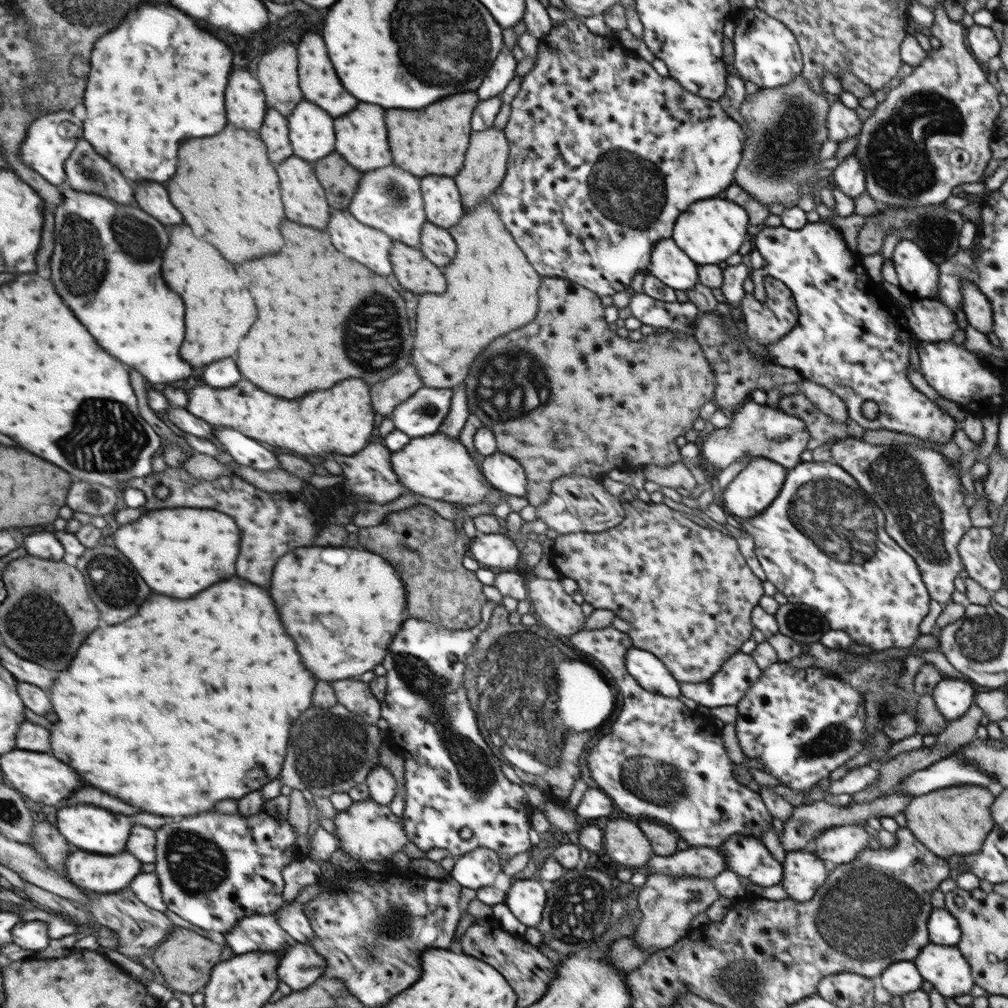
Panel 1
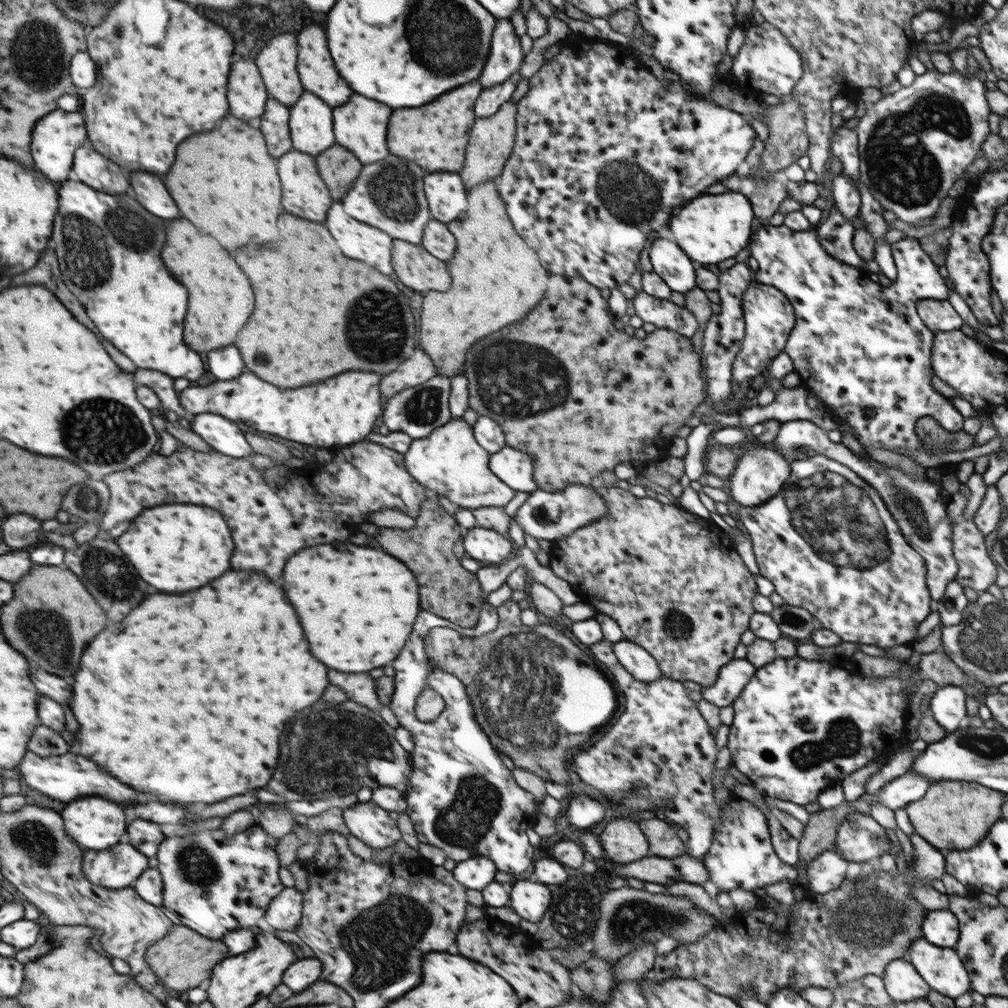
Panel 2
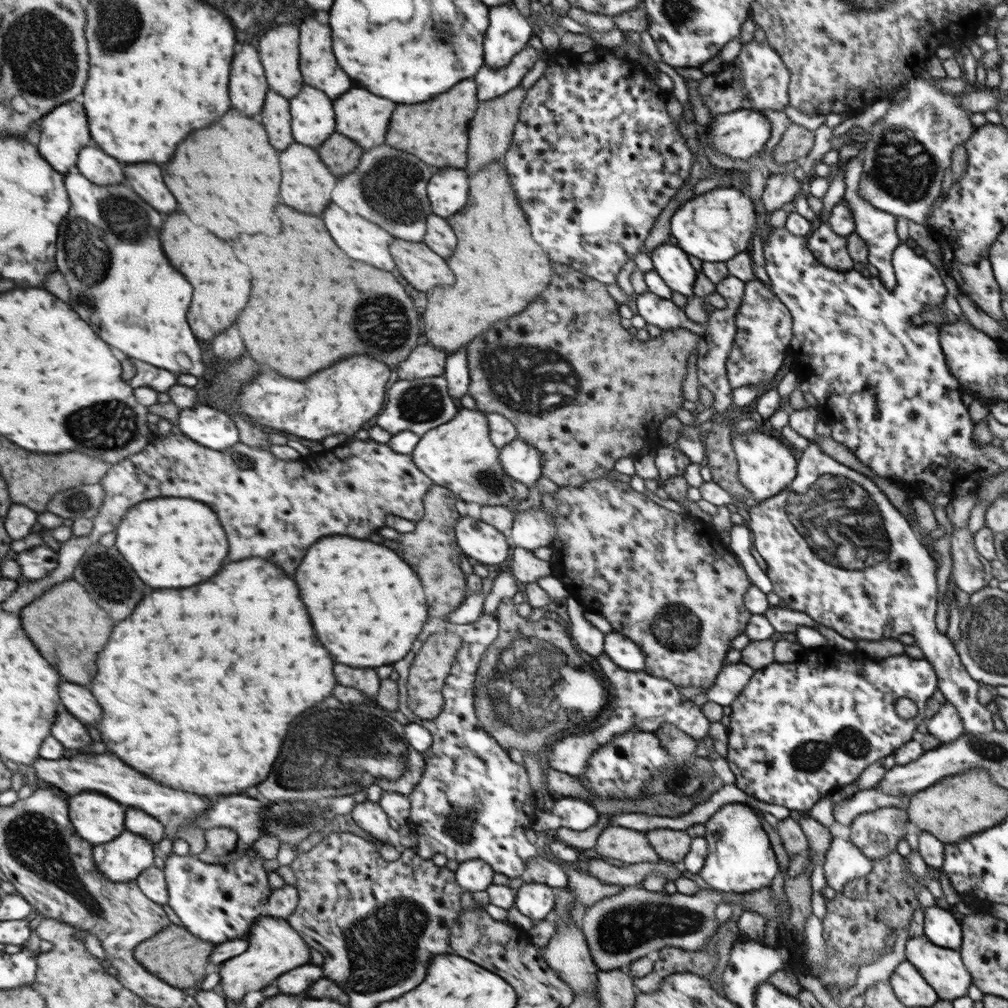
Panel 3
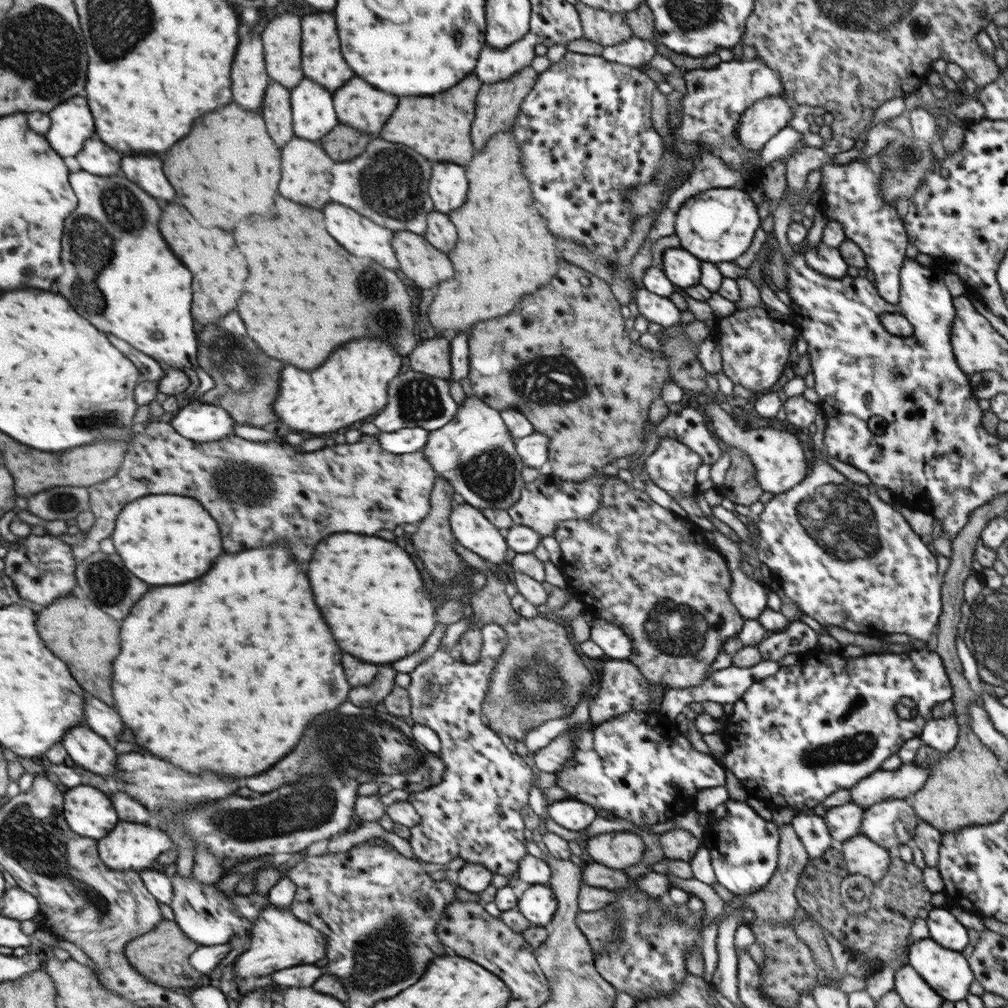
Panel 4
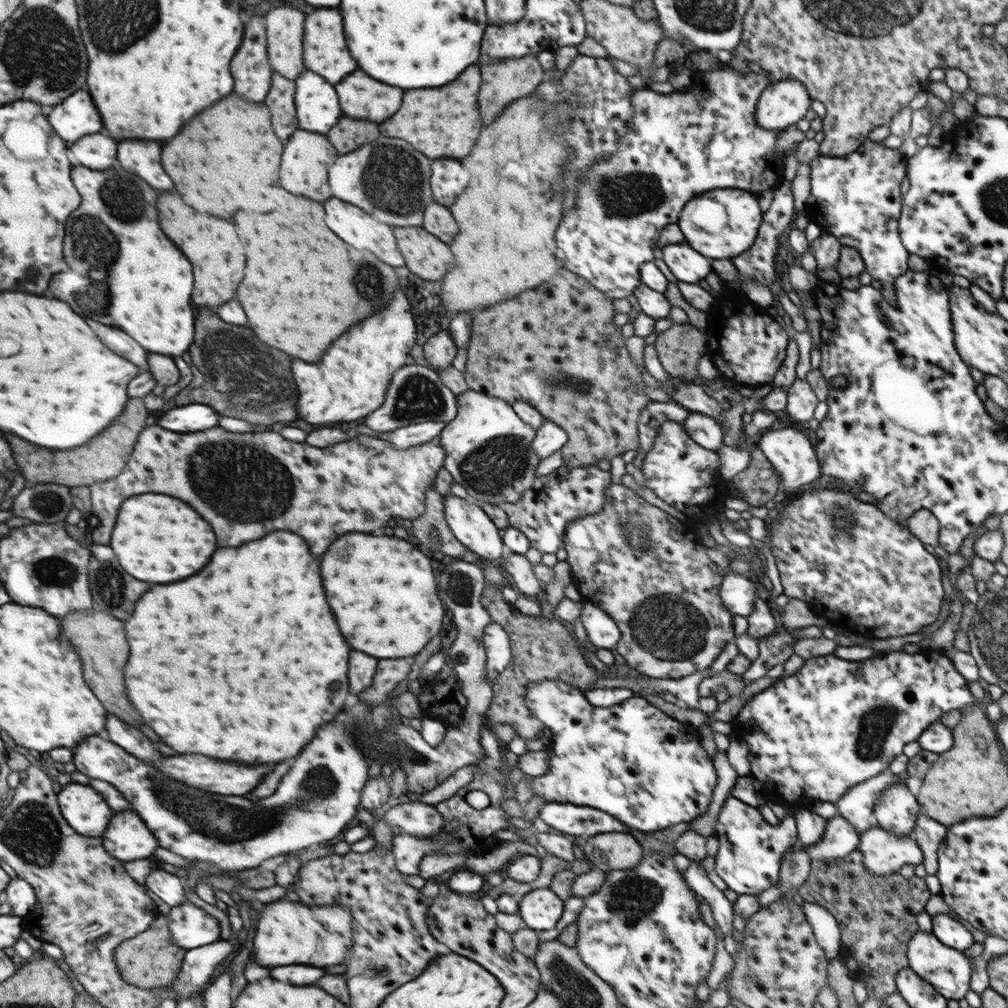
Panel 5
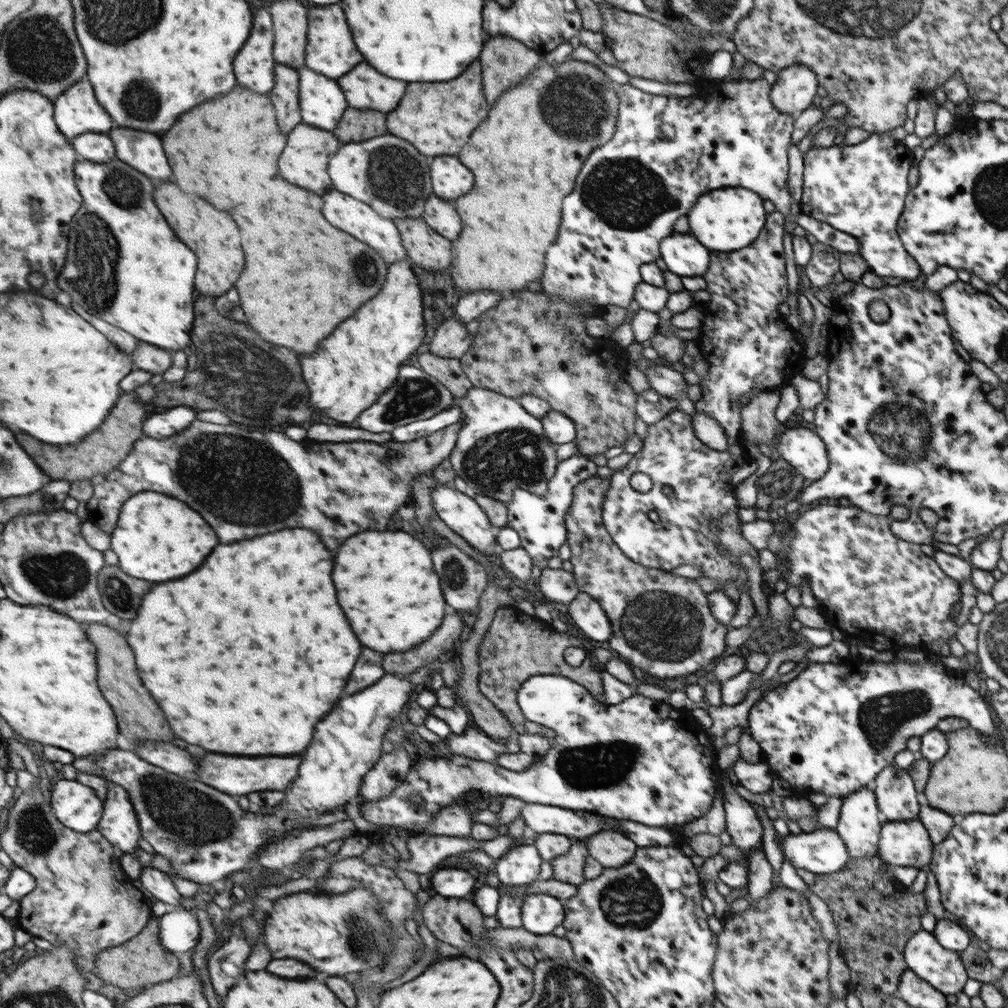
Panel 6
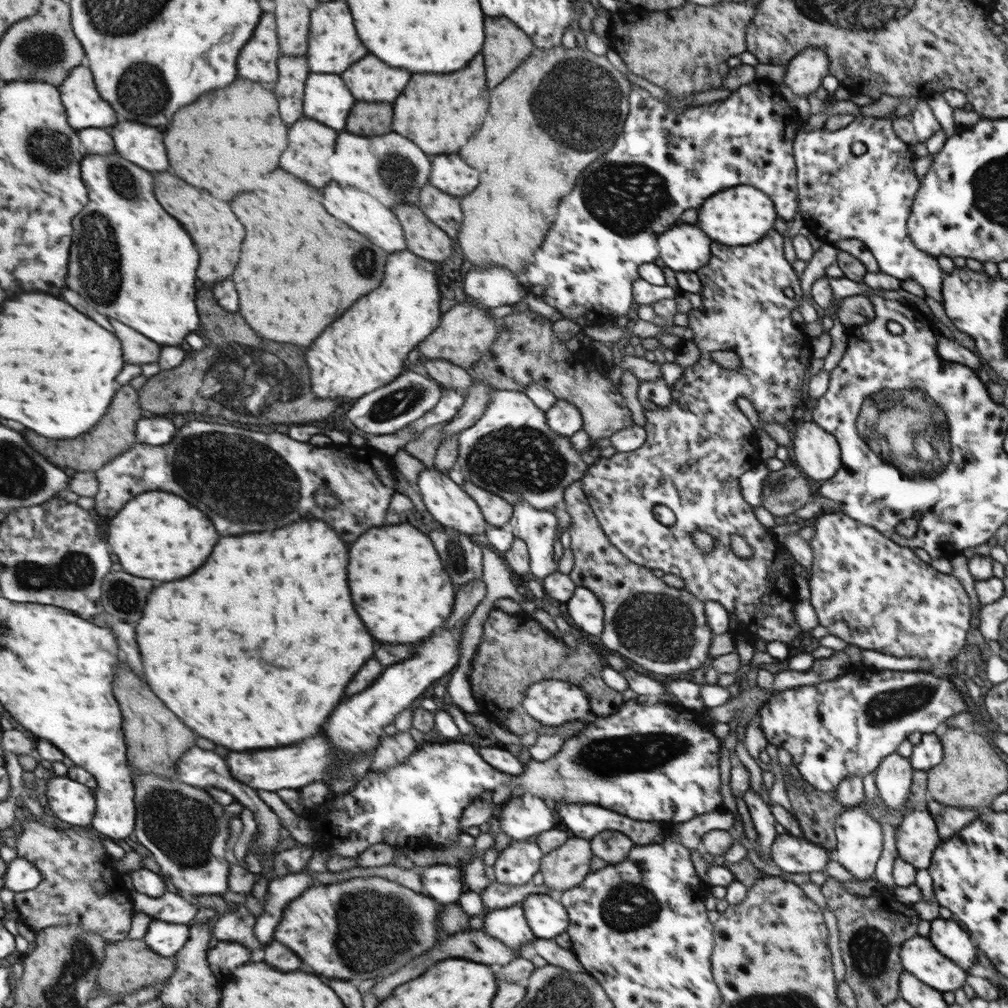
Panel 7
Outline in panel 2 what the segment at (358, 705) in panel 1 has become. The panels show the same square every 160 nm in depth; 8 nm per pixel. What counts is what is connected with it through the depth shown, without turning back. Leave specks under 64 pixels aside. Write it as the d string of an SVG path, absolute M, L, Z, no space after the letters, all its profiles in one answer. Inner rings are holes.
M331 670L331 684L341 686L350 700L359 706L372 711L378 711L382 707L378 700L376 680L371 680L367 674L345 674Z

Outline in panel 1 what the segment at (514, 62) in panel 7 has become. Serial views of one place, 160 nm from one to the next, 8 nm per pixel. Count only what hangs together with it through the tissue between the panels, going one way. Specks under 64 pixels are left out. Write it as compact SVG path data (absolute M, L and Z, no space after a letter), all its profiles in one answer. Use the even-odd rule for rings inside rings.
M494 126L482 131L475 131L471 136L471 148L467 148L467 164L463 164L463 172L453 178L459 184L459 192L463 192L463 204L470 211L483 201L492 200L493 192L501 186L503 180L509 145L503 129Z

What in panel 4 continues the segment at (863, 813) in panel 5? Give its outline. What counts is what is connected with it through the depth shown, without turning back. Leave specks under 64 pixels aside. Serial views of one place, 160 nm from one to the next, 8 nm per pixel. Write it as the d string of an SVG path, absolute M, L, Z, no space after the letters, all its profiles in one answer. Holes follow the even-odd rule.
M911 762L902 764L897 770L875 771L848 789L850 802L866 809L882 800L904 799L925 784L931 767Z

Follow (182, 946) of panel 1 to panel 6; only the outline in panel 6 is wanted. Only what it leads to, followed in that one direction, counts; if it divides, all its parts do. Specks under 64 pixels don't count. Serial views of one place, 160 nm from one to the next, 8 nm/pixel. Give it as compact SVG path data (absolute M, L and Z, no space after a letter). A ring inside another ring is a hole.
M155 916L134 939L116 947L102 950L96 960L95 977L107 985L121 989L137 990L139 987L155 986L179 977L179 954L167 950L160 937L161 918Z

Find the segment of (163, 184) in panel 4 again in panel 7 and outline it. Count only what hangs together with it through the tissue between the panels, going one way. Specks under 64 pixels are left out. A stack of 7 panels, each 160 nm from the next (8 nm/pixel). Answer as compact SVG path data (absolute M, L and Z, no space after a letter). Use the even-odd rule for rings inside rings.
M121 122L111 130L113 138L115 138L116 150L123 158L131 160L135 164L139 164L141 168L147 168L151 172L165 172L169 170L171 162L169 162L169 154L165 148L165 134L159 128L151 128L151 126L143 126L137 122Z

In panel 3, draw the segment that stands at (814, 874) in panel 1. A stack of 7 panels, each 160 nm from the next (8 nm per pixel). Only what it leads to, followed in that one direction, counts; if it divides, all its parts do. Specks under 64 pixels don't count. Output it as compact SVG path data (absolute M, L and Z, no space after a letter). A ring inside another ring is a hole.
M832 837L821 865L825 884L831 890L841 892L847 882L869 875L872 862L851 840Z

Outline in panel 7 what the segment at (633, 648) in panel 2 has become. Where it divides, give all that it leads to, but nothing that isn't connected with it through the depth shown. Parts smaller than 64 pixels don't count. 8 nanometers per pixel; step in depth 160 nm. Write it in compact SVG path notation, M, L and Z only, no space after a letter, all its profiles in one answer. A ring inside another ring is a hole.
M575 587L573 596L564 603L567 614L575 626L593 636L600 634L603 628L604 610L593 592L583 587Z

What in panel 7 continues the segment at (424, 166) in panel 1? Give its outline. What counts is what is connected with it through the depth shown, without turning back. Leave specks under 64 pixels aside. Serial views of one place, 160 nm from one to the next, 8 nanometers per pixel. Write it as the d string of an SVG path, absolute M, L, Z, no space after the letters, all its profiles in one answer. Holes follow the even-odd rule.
M475 56L463 72L453 74L415 74L407 92L395 100L395 132L411 136L423 152L431 154L451 154L457 152L467 138L481 126L487 110L489 92L485 88L483 58Z

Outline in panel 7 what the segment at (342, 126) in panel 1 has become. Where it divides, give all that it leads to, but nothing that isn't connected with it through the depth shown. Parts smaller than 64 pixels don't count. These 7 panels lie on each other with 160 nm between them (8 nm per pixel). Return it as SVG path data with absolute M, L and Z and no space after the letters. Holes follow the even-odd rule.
M367 54L363 60L359 60L359 64L351 64L343 78L347 80L347 84L351 84L355 100L393 102L407 84L409 72L401 68L391 68L375 56Z

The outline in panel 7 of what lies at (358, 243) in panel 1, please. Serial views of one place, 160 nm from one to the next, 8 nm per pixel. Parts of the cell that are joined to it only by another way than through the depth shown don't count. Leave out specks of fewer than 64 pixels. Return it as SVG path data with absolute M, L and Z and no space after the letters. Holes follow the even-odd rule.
M337 182L327 184L327 188L323 190L323 204L327 204L327 210L341 218L343 222L351 224L351 228L355 228L357 232L363 232L363 236L371 236L371 240L375 240L375 244L379 244L379 248L383 248L385 252L402 251L406 248L405 233L400 227L399 221L391 212L390 207L381 206L375 196L359 192L351 186L343 188Z

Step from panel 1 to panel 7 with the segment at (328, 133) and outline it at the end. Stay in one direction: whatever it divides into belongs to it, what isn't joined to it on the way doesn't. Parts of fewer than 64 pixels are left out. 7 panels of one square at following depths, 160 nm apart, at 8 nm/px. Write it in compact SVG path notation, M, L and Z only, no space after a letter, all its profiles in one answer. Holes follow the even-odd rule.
M312 72L306 82L305 116L319 120L340 133L346 130L353 96L339 74Z

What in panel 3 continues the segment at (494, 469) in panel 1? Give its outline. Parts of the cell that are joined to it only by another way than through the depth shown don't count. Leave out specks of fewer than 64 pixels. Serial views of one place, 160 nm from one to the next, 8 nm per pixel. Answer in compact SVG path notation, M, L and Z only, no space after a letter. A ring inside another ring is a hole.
M513 439L500 449L499 462L507 476L522 482L528 489L541 478L541 456L533 445Z

